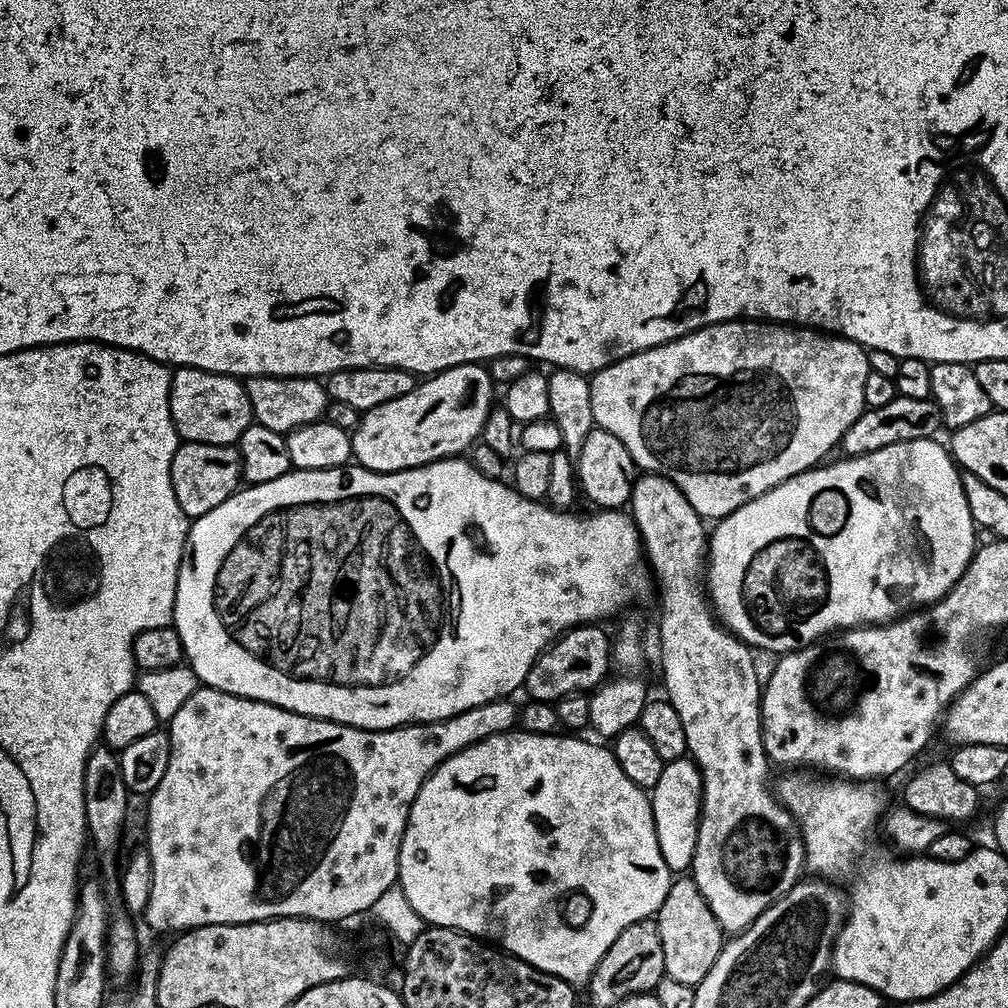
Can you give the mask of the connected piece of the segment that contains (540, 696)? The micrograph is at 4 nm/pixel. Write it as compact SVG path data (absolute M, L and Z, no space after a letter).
M599 623L582 624L556 637L530 666L523 691L533 700L555 702L563 696L587 693L603 684L610 669L610 636Z

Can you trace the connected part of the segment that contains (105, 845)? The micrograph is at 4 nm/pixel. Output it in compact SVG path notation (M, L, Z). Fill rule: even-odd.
M97 746L86 758L86 770L84 771L84 801L86 802L86 826L90 837L91 847L96 847L96 852L100 855L100 868L106 875L115 877L118 872L118 862L120 856L120 838L124 834L124 819L128 816L128 800L130 793L126 782L122 782L122 766L120 757L113 749L107 746Z

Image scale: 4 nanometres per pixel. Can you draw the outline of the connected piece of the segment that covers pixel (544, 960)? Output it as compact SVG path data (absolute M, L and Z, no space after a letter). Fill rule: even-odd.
M513 730L494 734L446 758L425 778L410 806L398 858L400 888L410 901L410 906L418 910L425 925L452 928L481 941L491 942L530 966L556 975L573 986L587 985L592 971L598 966L598 962L602 962L606 950L610 950L614 938L618 938L618 934L622 934L626 926L655 917L674 879L658 846L649 793L630 782L626 774L622 774L622 766L618 766L611 747L604 745L603 748L600 744L580 739L584 738L576 734L539 736L523 730Z

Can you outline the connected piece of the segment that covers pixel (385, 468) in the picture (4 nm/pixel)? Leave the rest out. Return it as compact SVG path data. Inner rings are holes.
M480 362L459 364L421 379L410 394L402 394L402 398L394 398L394 402L382 402L382 406L374 406L374 410L361 415L358 426L350 433L355 463L371 472L397 472L467 453L481 439L488 412L494 406L492 389L491 374Z

